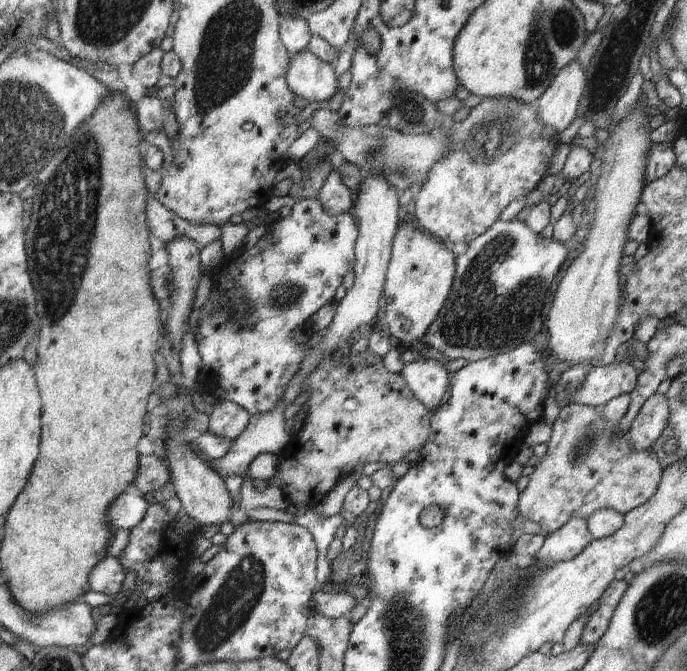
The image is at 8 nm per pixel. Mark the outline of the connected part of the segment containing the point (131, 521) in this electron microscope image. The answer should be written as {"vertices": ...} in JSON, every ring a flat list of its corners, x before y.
{"vertices":[[122,493,107,508,107,517,116,530,132,530,143,518,148,502,143,496]]}

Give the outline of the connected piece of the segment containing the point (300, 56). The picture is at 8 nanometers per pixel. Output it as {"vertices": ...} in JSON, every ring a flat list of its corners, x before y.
{"vertices":[[310,49,290,56,286,75,290,90,310,102,329,101,339,88,333,66,321,61]]}

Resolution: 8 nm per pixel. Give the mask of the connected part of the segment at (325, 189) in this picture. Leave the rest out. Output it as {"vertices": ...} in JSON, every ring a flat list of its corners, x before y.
{"vertices":[[336,169,328,175,323,187,317,192,316,199,331,215,351,212,354,205,352,194]]}

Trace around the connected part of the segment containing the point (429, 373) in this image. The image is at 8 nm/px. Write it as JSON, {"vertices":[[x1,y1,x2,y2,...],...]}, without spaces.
{"vertices":[[432,359,406,363,400,372,408,388,428,409,435,411,448,390,448,371]]}

